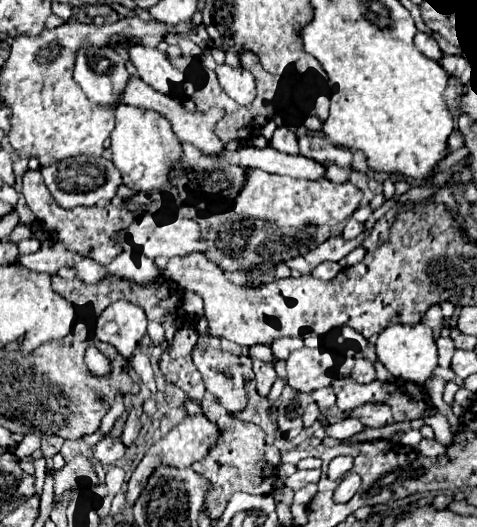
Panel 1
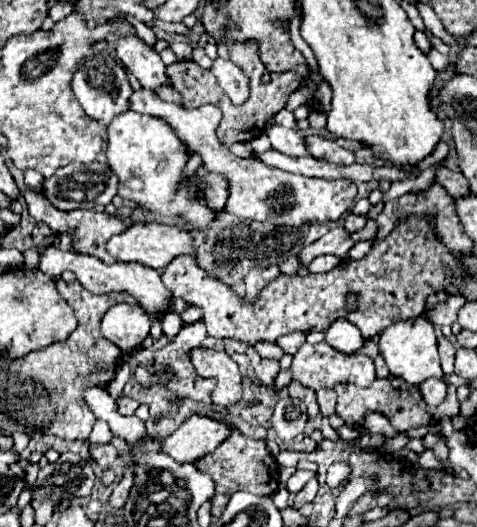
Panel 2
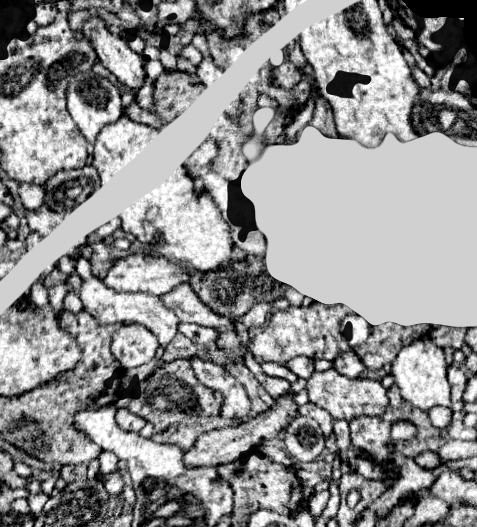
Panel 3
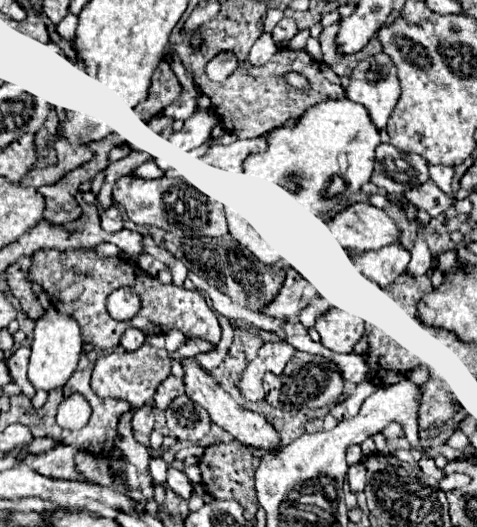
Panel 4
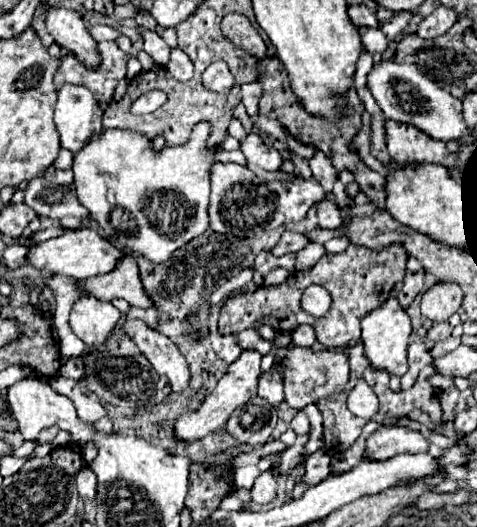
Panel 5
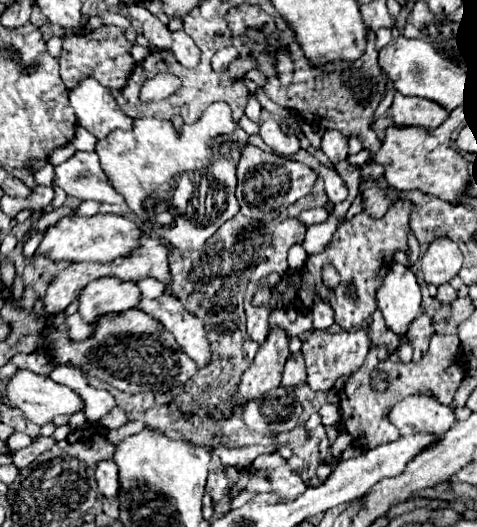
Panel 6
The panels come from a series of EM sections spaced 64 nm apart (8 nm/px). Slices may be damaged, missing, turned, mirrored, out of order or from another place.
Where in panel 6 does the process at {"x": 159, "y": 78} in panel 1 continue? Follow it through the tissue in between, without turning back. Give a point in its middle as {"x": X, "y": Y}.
{"x": 65, "y": 8}

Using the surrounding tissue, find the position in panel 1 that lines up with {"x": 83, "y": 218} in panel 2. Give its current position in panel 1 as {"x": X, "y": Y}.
{"x": 83, "y": 211}

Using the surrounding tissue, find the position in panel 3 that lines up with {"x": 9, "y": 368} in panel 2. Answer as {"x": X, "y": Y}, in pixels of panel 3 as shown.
{"x": 15, "y": 405}

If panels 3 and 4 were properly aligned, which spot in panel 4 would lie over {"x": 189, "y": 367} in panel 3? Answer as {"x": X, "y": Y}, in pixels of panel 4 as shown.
{"x": 287, "y": 360}

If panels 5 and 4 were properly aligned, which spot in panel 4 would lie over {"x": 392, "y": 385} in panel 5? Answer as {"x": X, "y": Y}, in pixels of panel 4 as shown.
{"x": 44, "y": 394}

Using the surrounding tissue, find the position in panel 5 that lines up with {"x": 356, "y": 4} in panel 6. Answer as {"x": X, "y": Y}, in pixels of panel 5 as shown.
{"x": 340, "y": 20}

